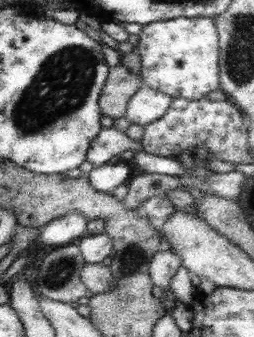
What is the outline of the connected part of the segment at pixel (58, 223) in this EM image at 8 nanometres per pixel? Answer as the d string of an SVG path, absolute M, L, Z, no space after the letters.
M71 212L40 228L37 237L47 246L69 245L76 238L83 236L87 224L85 217L78 212Z

